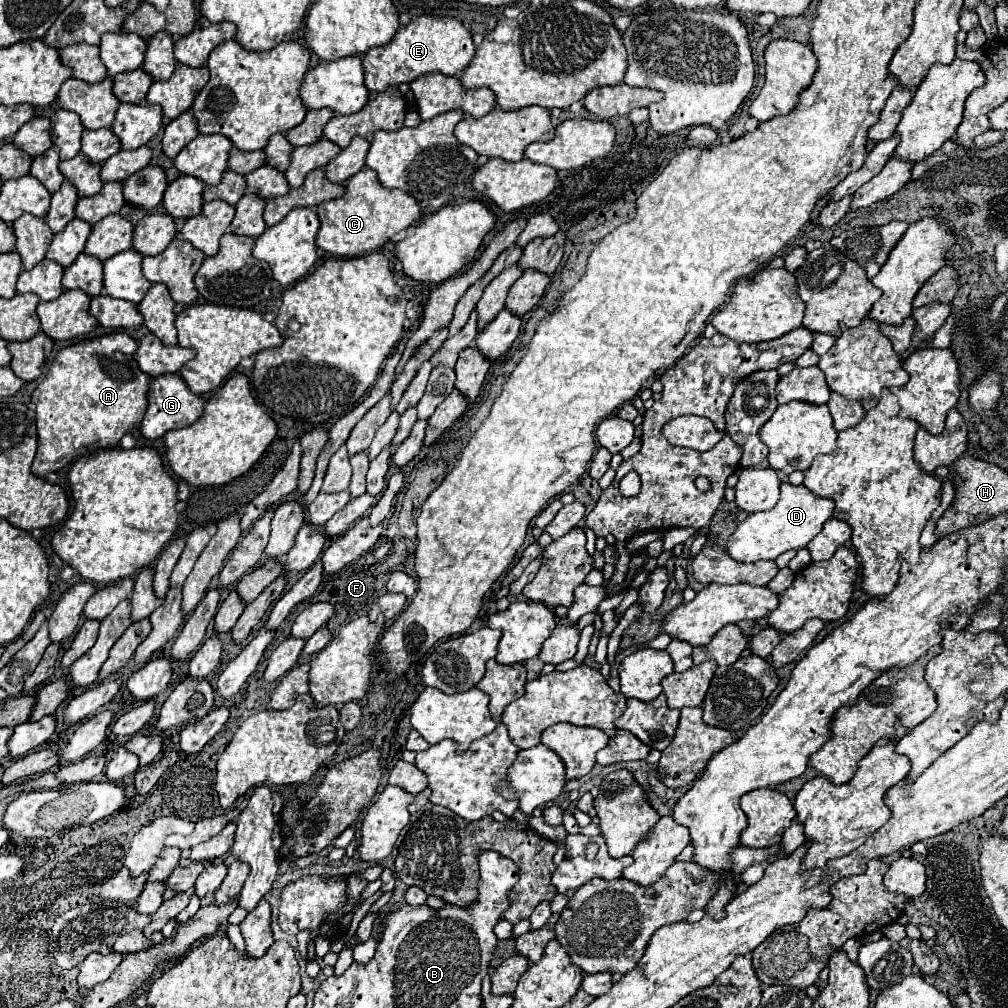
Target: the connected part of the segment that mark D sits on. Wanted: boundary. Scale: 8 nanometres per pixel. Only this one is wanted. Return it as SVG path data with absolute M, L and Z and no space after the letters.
M789 482L781 484L781 498L777 506L769 512L755 512L749 514L731 534L725 548L731 556L735 556L741 562L757 562L757 560L773 560L779 554L787 550L799 550L805 548L823 528L825 520L833 516L835 502L827 500L823 496L813 494L803 484L793 486Z

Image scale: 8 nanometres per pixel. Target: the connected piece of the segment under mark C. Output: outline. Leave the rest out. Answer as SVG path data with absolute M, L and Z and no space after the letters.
M365 168L351 176L351 180L347 182L347 192L341 198L319 204L317 216L321 220L321 228L317 244L319 248L337 256L365 256L381 248L397 232L413 226L421 218L421 214L423 210L413 196L401 190L389 190L381 186L377 174L371 168Z

